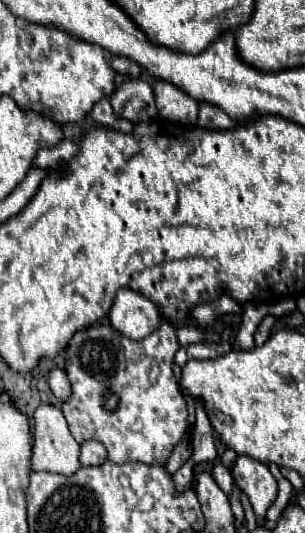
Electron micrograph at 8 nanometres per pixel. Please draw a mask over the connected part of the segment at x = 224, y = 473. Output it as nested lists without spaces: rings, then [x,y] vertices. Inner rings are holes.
[[[223,466],[215,470],[215,482],[219,484],[219,488],[231,488],[233,486],[233,478],[231,478],[229,470]]]

